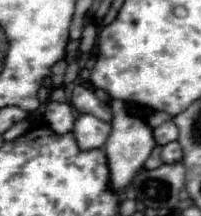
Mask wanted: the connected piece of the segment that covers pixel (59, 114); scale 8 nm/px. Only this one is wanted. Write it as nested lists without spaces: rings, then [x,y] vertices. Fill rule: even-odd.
[[[48,103],[44,119],[50,125],[50,129],[58,135],[70,133],[74,127],[74,111],[68,103]]]

